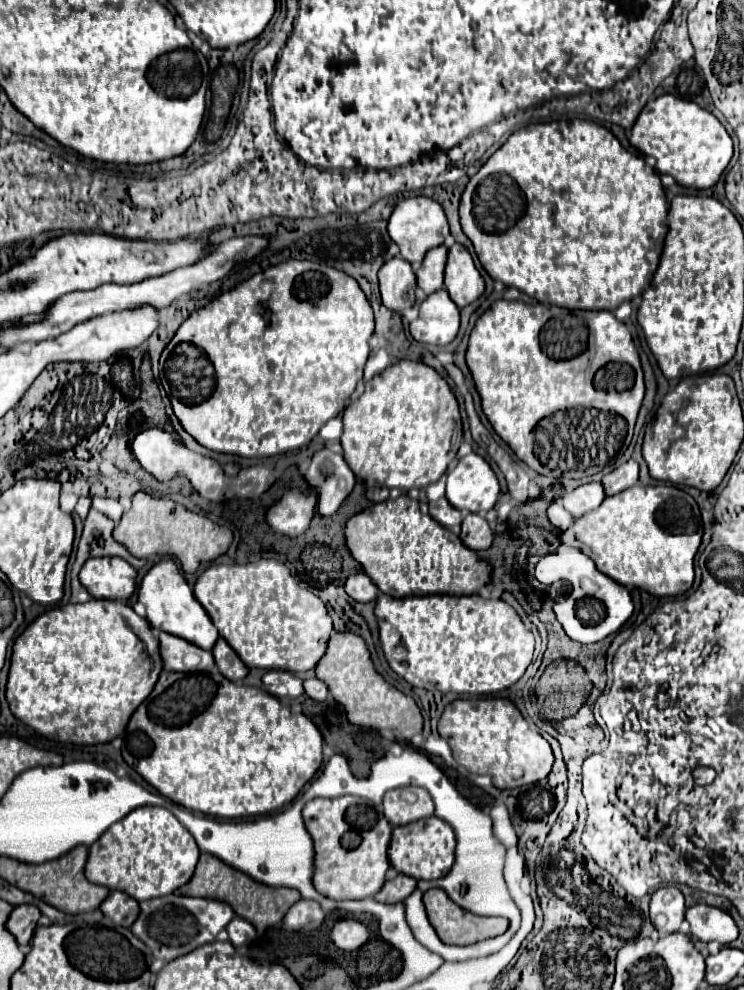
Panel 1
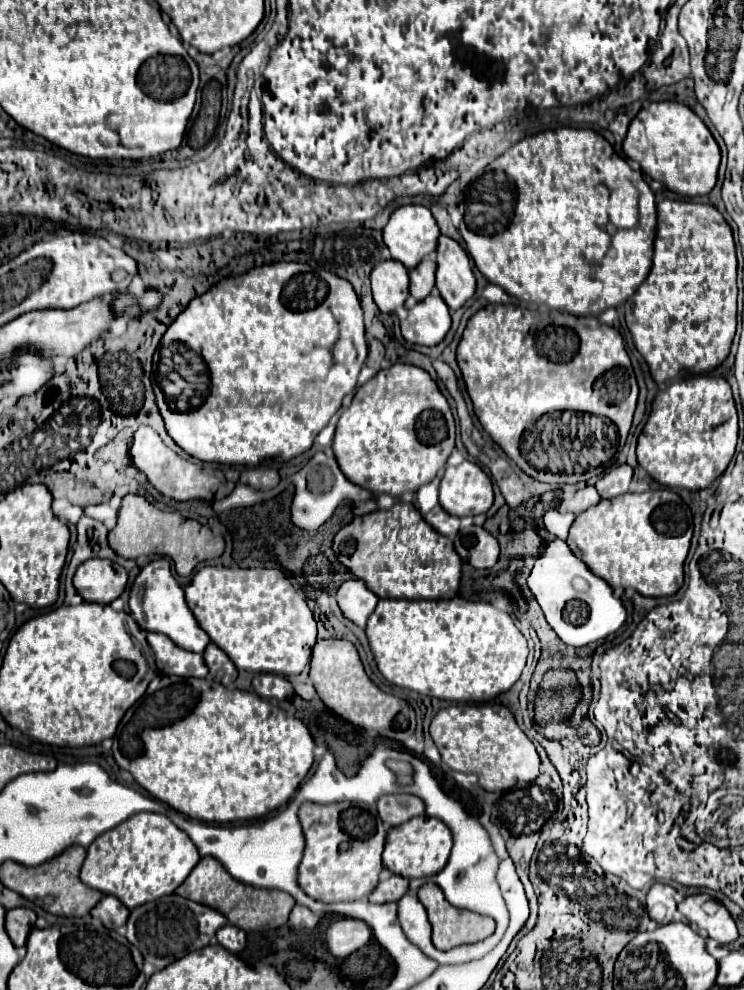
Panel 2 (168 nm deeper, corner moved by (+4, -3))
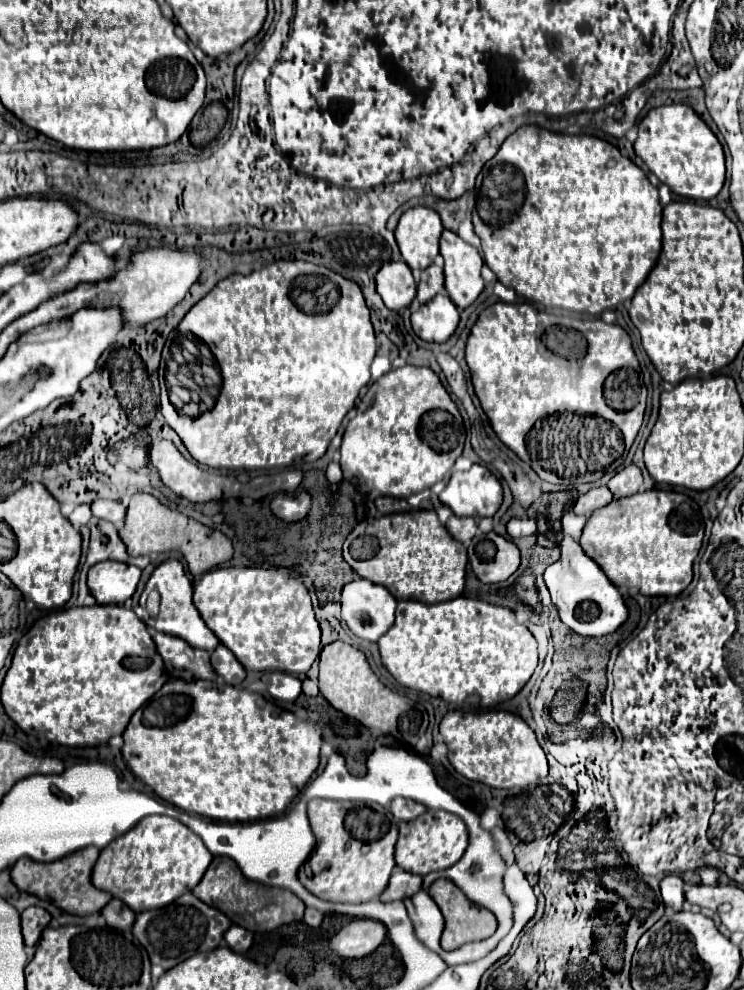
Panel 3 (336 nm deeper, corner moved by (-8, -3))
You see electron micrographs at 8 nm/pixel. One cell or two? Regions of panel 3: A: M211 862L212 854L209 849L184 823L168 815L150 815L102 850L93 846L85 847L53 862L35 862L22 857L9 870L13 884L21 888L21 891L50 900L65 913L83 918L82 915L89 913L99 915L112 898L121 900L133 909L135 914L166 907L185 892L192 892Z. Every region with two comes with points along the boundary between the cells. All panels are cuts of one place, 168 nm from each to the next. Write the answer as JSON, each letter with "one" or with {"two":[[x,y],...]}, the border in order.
{"A":{"two":[[100,850],[92,866],[91,881],[94,886],[106,890],[112,897]]}}

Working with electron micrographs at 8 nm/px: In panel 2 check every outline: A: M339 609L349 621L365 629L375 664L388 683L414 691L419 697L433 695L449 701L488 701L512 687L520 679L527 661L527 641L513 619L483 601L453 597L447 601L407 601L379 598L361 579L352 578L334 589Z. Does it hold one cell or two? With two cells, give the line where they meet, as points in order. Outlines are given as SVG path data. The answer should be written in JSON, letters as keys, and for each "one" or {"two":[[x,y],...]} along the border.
{"A":{"two":[[380,598],[368,616],[365,629]]}}

